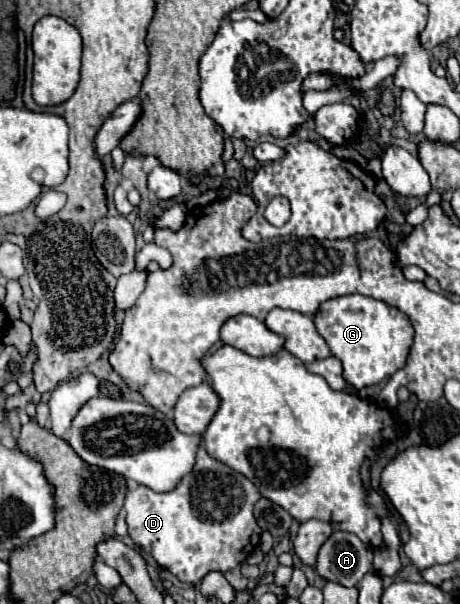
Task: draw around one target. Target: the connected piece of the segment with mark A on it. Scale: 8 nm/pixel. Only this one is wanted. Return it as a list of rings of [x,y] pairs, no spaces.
[[[334,532],[320,548],[316,572],[342,586],[356,586],[372,566],[372,550],[348,532]]]

